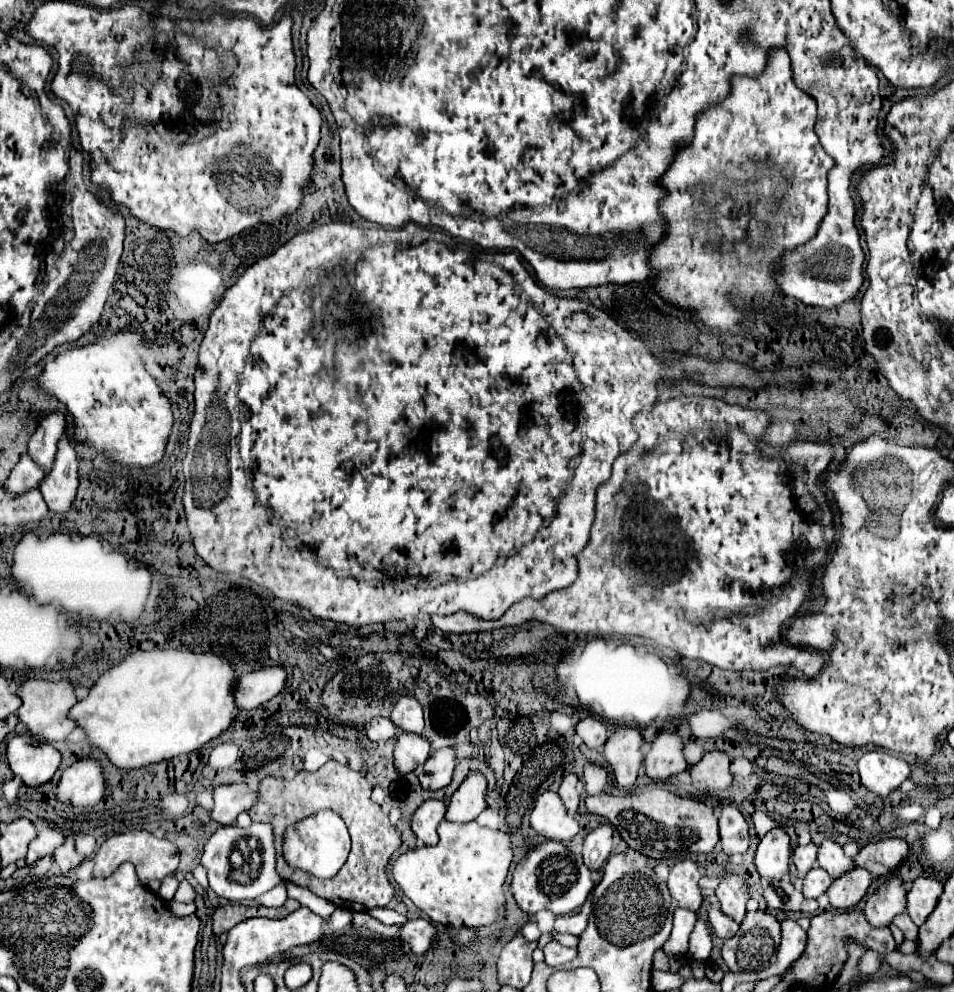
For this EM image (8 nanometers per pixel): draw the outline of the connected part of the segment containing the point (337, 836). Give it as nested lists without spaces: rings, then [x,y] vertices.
[[[319,811],[305,821],[299,821],[295,825],[289,825],[285,829],[285,839],[283,839],[283,859],[287,865],[301,869],[311,875],[329,879],[337,874],[341,865],[347,861],[351,849],[351,839],[347,825],[335,811]]]

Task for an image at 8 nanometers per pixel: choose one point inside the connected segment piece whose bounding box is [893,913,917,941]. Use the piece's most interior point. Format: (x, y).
(904, 923)

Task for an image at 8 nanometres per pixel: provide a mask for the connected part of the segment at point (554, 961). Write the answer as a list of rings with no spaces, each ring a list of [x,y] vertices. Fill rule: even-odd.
[[[549,941],[543,951],[545,951],[545,963],[549,963],[549,965],[559,965],[559,963],[571,961],[577,953],[577,949],[565,947],[559,941]]]

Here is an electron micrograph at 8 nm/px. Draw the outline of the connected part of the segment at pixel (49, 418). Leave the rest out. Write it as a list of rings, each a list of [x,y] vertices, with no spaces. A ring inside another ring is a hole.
[[[49,413],[39,419],[35,433],[29,441],[31,459],[49,473],[57,453],[57,441],[65,433],[65,417],[61,413]]]

